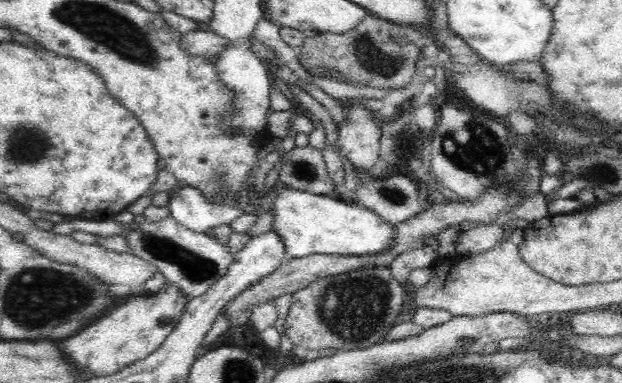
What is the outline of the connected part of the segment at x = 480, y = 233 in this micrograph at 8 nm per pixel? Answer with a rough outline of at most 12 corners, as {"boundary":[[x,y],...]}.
{"boundary":[[487,224],[462,233],[461,258],[482,255],[505,238],[503,225]]}

